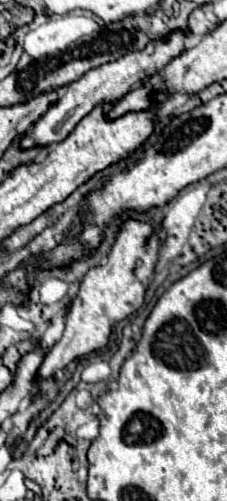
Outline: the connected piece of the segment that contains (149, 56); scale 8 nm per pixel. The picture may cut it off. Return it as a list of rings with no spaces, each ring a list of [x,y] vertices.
[[[172,33],[166,39],[160,41],[150,41],[148,47],[144,51],[136,51],[136,53],[128,53],[124,57],[120,57],[118,61],[110,61],[104,63],[96,69],[90,69],[82,75],[82,79],[70,83],[66,89],[62,89],[58,101],[54,105],[50,105],[50,109],[32,125],[32,129],[28,133],[24,133],[18,139],[18,147],[22,151],[26,149],[34,149],[34,147],[48,147],[52,143],[60,143],[68,137],[68,133],[76,127],[76,123],[86,117],[96,105],[110,105],[114,101],[118,101],[120,97],[124,97],[130,89],[134,89],[136,85],[140,85],[142,81],[146,81],[148,77],[152,77],[156,71],[160,71],[164,65],[168,65],[168,61],[172,61],[174,57],[178,57],[184,49],[184,33]]]

